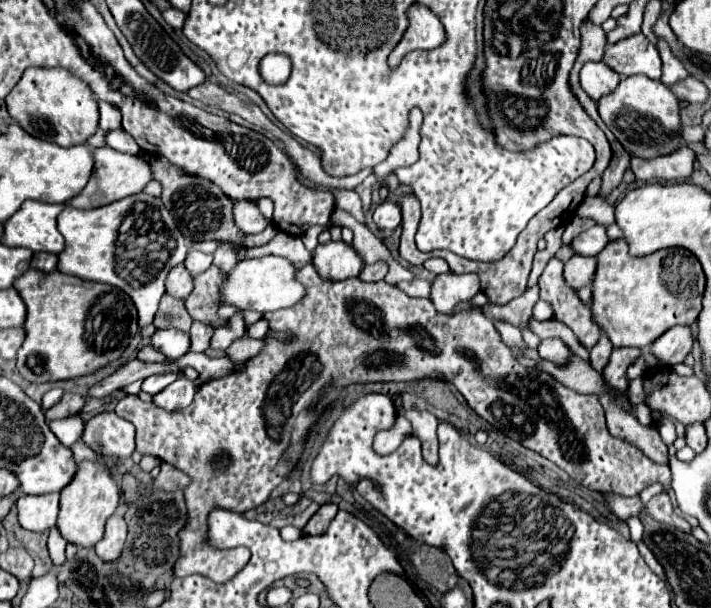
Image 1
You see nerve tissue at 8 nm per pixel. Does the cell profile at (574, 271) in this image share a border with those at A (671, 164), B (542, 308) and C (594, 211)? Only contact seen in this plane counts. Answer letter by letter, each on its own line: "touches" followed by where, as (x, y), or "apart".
A: apart
B: apart
C: apart

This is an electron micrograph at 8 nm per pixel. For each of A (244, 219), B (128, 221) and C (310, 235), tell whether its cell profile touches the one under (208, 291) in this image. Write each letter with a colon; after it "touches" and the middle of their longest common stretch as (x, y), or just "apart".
A: apart
B: apart
C: apart

